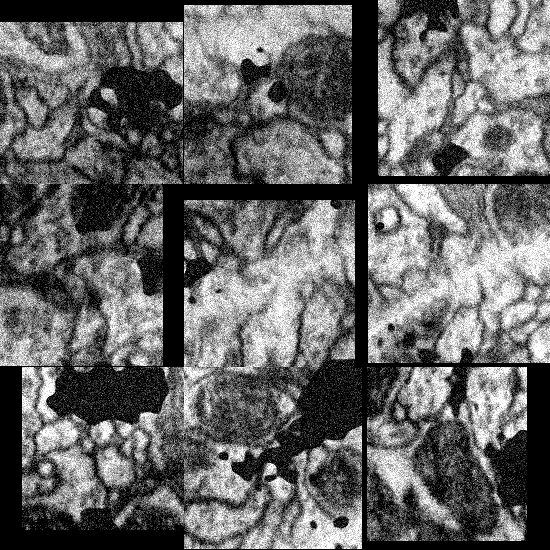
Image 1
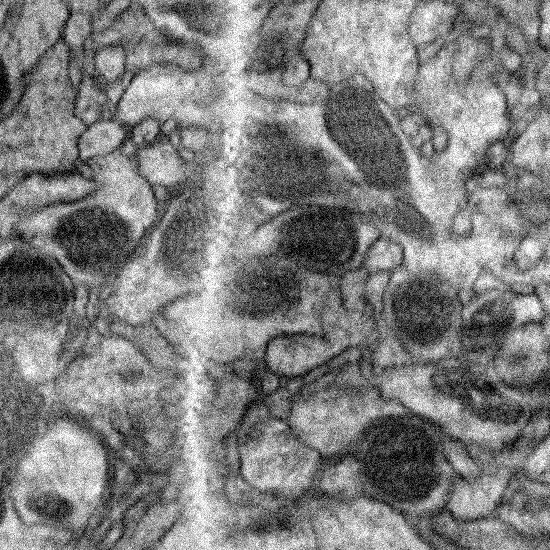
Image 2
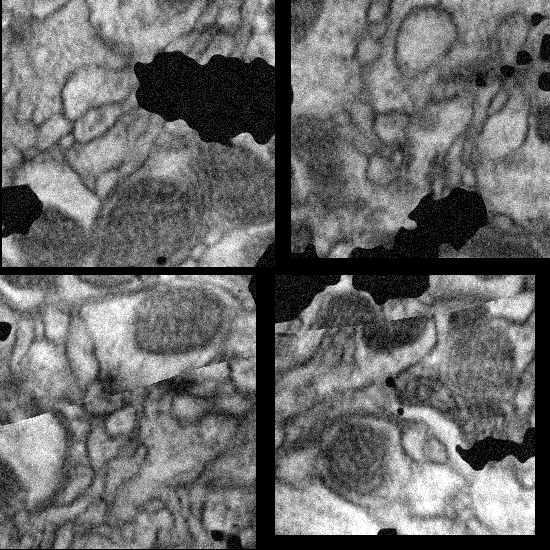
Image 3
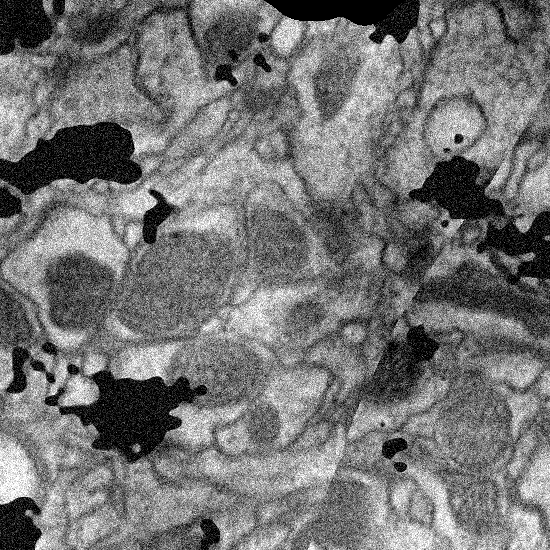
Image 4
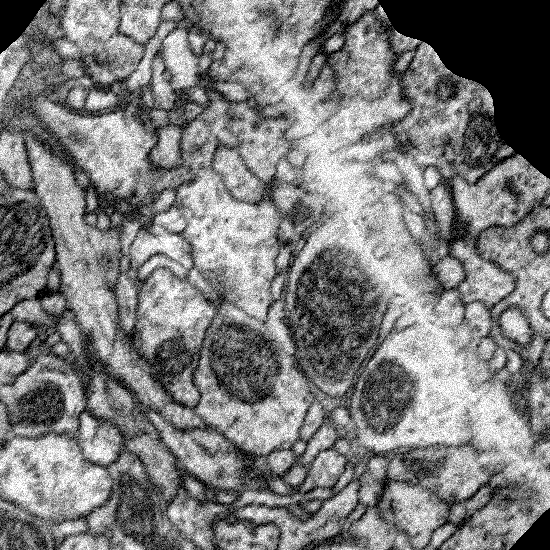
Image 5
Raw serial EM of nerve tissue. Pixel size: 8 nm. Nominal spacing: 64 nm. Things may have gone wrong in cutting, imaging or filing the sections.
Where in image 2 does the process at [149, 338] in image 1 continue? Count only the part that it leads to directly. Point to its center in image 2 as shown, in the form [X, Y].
[246, 368]

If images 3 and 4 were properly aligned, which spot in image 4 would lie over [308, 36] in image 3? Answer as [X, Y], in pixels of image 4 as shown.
[337, 115]

